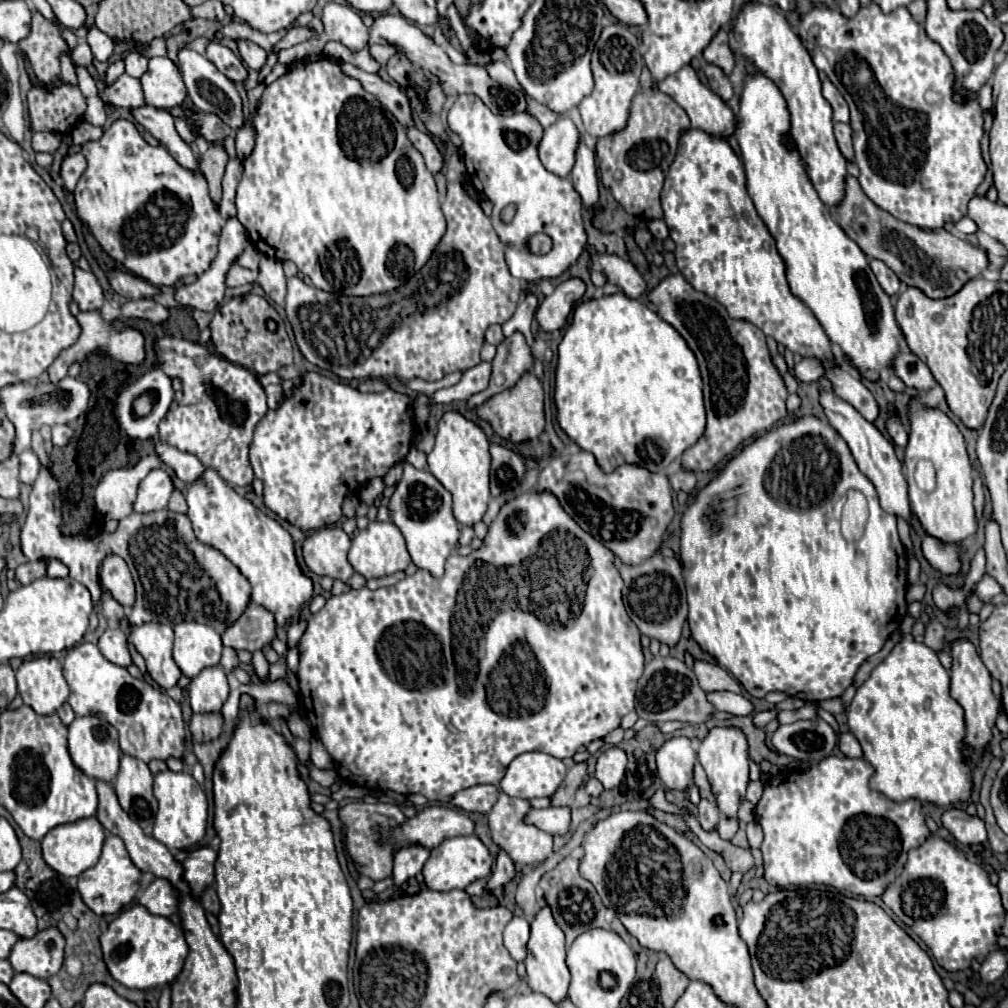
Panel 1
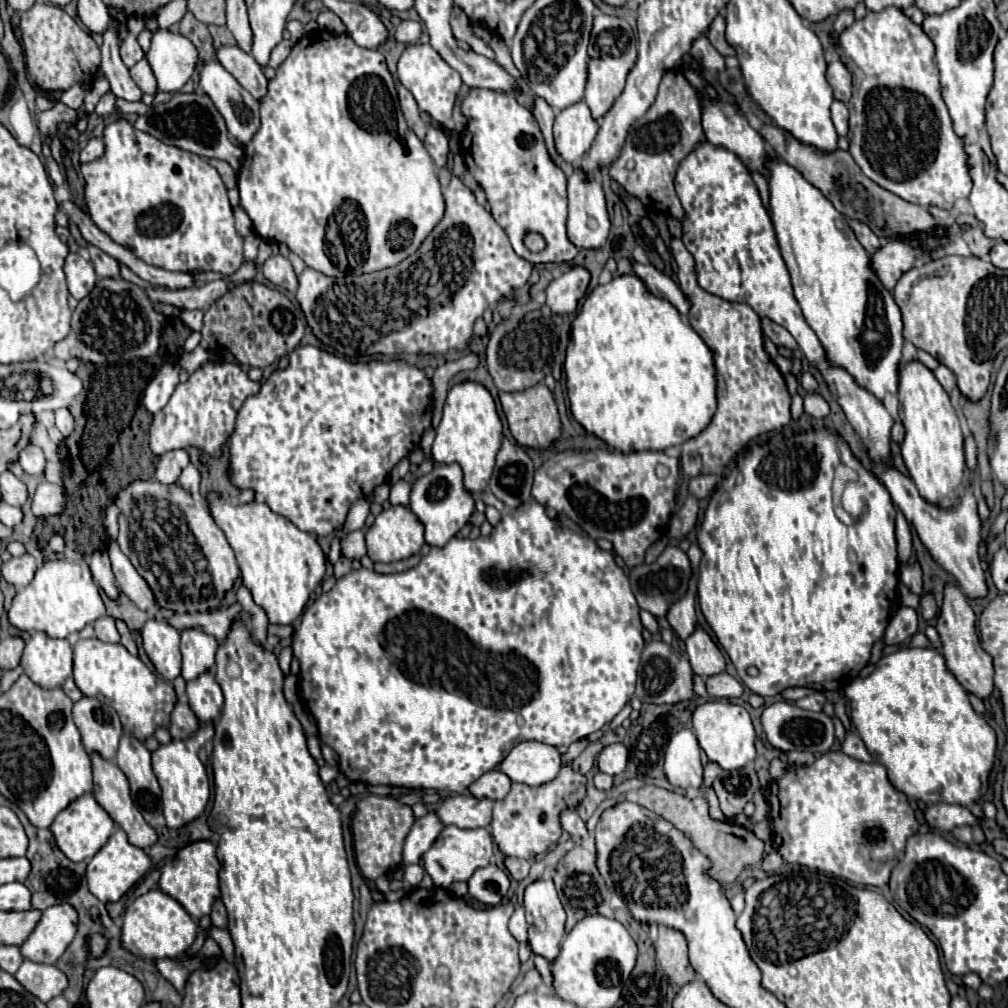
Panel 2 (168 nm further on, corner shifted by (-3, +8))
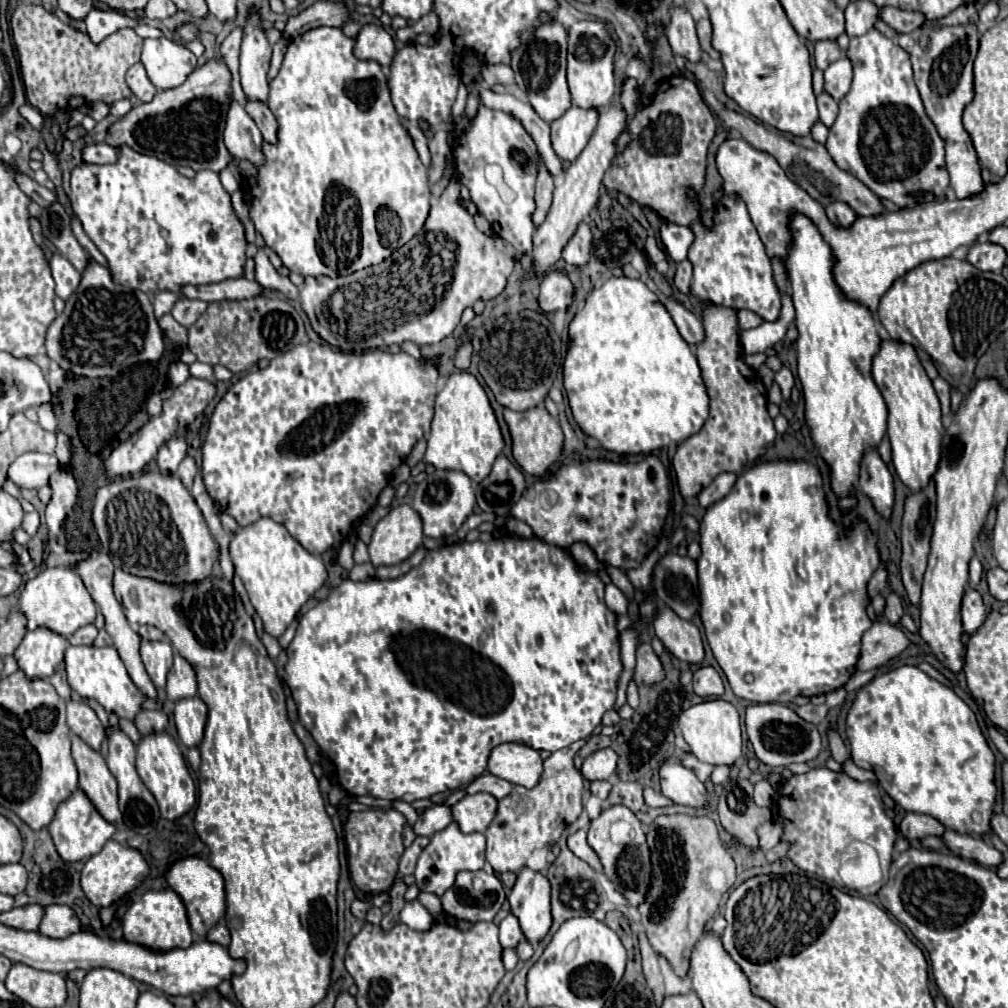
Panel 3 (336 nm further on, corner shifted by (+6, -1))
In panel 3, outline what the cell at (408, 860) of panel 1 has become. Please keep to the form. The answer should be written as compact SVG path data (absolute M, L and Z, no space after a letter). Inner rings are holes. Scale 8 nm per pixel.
M433 804L431 808L425 808L423 814L419 814L413 830L417 836L433 836L435 832L447 828L453 822L451 806L447 804Z

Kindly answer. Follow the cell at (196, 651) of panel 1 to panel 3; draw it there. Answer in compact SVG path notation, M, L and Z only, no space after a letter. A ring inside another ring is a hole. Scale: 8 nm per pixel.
M175 652L175 662L171 668L171 674L167 674L167 686L165 686L165 696L171 702L183 700L183 698L193 698L197 694L197 680L191 664L183 660Z

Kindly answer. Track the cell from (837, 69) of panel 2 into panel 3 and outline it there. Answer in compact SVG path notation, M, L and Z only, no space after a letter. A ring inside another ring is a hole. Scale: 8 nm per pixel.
M841 56L829 68L825 70L825 90L835 98L841 100L849 88L851 88L851 78L853 78L853 66L847 56Z

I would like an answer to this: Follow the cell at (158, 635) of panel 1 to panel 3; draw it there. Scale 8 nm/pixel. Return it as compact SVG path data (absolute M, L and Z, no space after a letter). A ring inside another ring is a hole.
M141 642L141 660L155 688L163 692L165 678L173 666L173 650L169 642Z

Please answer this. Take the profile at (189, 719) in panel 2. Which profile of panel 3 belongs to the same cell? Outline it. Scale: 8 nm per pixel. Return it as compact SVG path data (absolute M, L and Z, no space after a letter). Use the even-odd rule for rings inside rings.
M141 710L135 716L135 726L137 726L139 734L147 736L153 732L163 732L163 728L169 726L169 718L161 710Z

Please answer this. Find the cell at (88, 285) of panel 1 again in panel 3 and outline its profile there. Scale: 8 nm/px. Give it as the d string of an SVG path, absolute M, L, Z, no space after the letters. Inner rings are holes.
M53 254L53 258L49 260L49 268L51 268L51 276L55 280L55 294L59 298L67 300L73 294L73 290L79 286L81 274L61 254Z

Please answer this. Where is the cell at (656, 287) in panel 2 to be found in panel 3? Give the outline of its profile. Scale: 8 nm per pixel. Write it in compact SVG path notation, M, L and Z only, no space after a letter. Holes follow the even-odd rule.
M665 300L665 306L669 310L669 314L673 316L683 340L689 344L689 346L697 346L705 340L705 330L703 330L703 324L701 320L689 312L685 306L681 306L679 302L675 300Z

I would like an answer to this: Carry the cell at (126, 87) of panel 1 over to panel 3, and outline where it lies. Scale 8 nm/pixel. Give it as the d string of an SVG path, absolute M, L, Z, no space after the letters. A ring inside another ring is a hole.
M141 62L133 64L129 70L127 70L127 84L131 88L131 92L137 96L139 102L149 102L153 100L157 88L151 84L147 72L145 72L145 66Z

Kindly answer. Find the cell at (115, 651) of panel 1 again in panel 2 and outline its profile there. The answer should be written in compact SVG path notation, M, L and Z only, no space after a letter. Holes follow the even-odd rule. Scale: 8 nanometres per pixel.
M100 617L96 623L94 623L94 631L96 631L96 637L100 641L108 641L108 643L120 643L120 633L116 629L116 623L112 617Z

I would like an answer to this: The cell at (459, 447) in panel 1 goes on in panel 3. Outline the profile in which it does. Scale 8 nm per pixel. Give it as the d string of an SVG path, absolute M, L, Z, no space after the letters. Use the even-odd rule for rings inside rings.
M469 372L451 374L445 388L435 398L435 416L425 462L443 470L461 470L473 482L481 482L491 472L493 460L503 452L503 446L505 440L483 386Z

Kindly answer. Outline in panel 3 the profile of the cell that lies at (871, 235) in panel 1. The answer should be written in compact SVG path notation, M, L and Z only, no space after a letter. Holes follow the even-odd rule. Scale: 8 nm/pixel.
M723 108L719 112L719 118L727 128L731 128L733 132L739 132L739 136L743 140L747 140L753 148L771 154L779 162L779 166L785 170L785 174L795 184L799 184L811 198L819 200L823 206L827 206L831 200L841 200L845 204L849 204L855 210L855 214L859 214L859 216L873 216L873 214L883 212L879 196L873 194L853 174L837 168L837 164L833 162L833 158L829 156L825 146L815 142L811 136L789 136L789 132L777 132L775 128L765 126L761 122L755 122L753 118L743 116L739 112L733 112L729 108Z

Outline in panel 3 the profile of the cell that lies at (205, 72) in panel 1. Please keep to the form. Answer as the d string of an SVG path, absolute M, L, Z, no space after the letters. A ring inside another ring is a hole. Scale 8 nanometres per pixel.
M233 100L227 114L225 126L225 146L237 160L249 160L255 168L265 164L265 156L261 152L263 136L255 126L253 118Z

